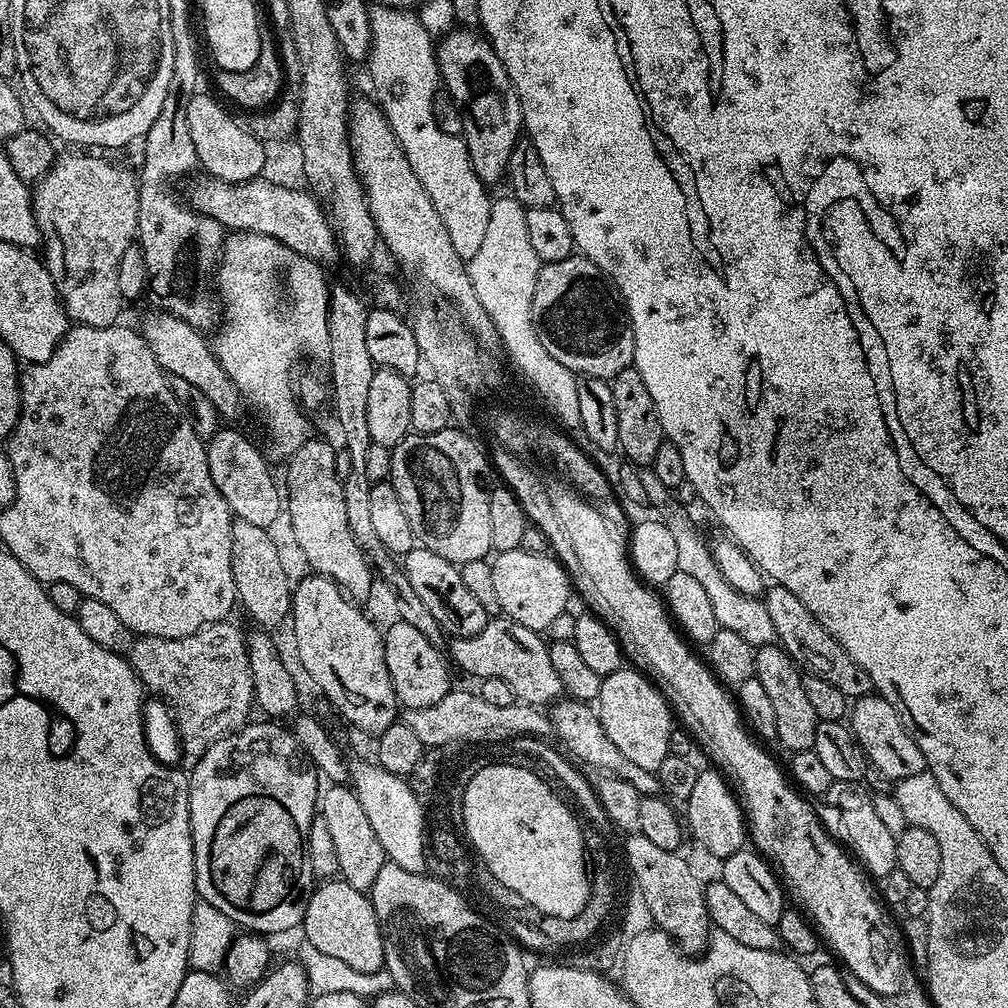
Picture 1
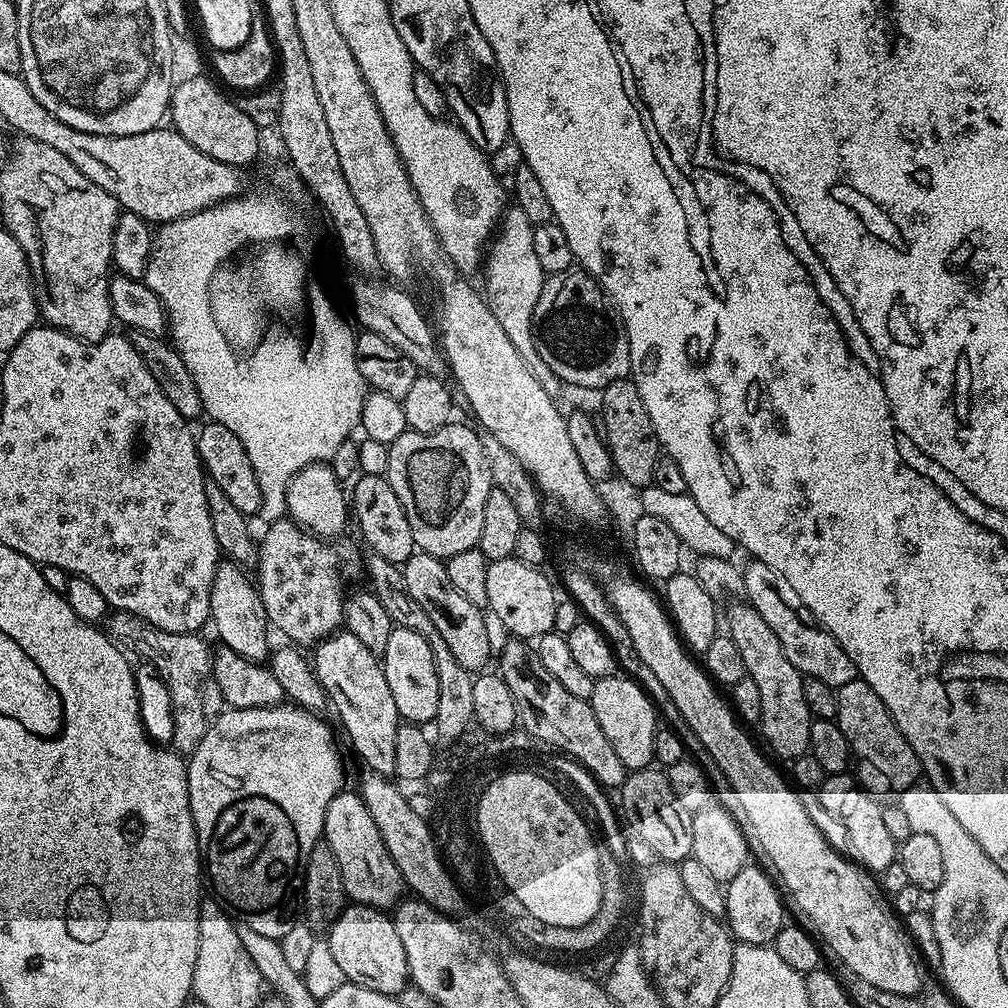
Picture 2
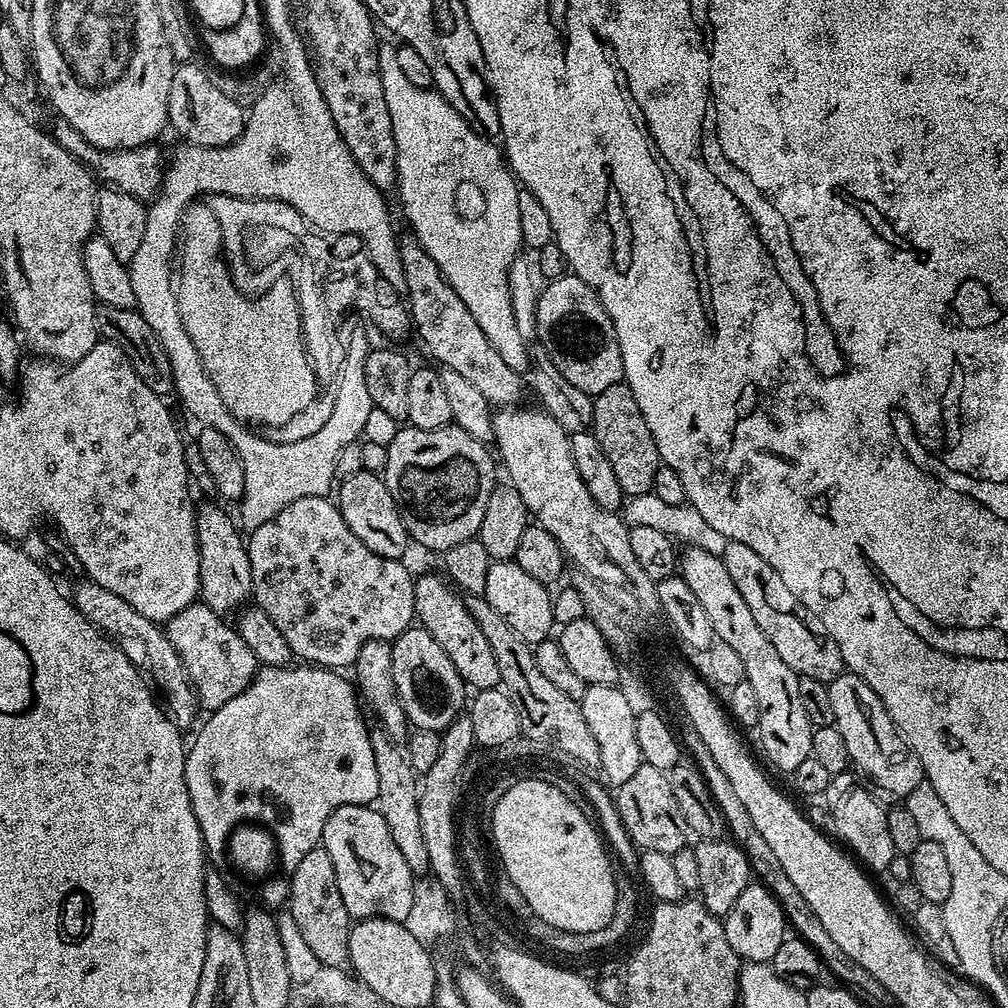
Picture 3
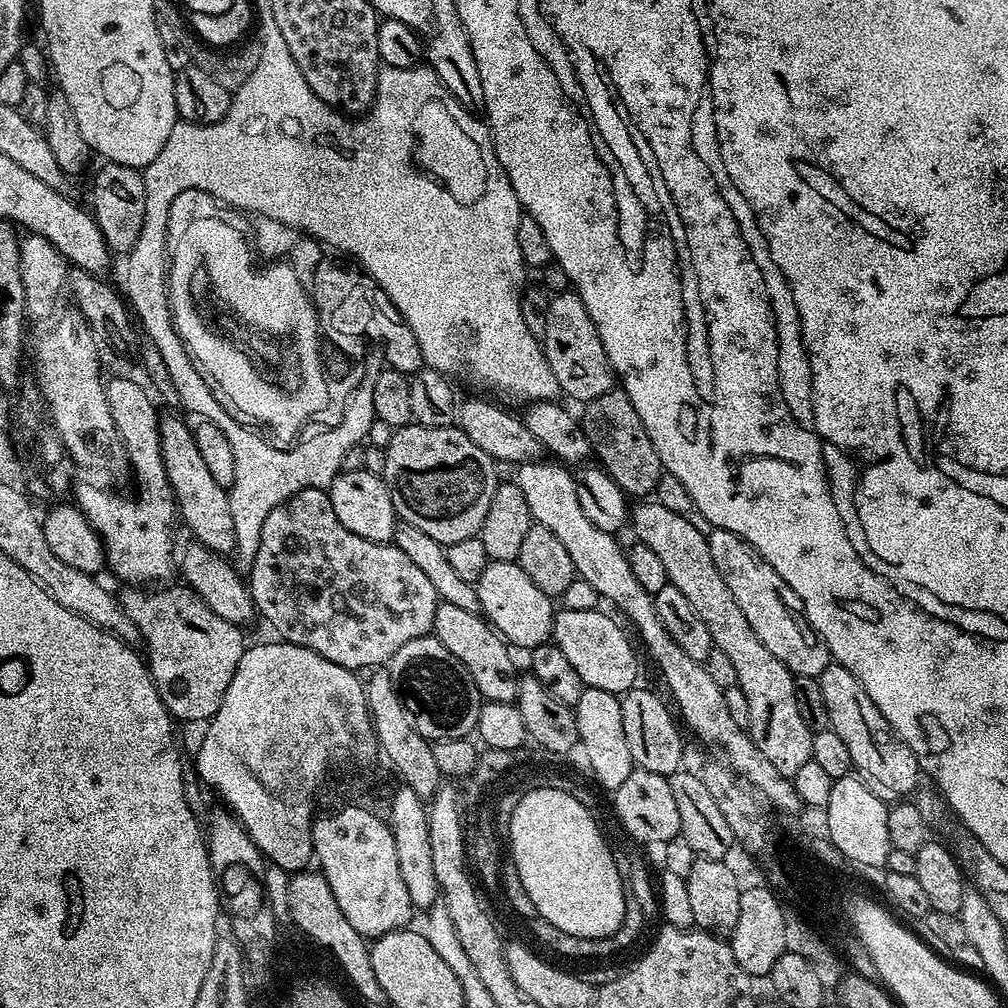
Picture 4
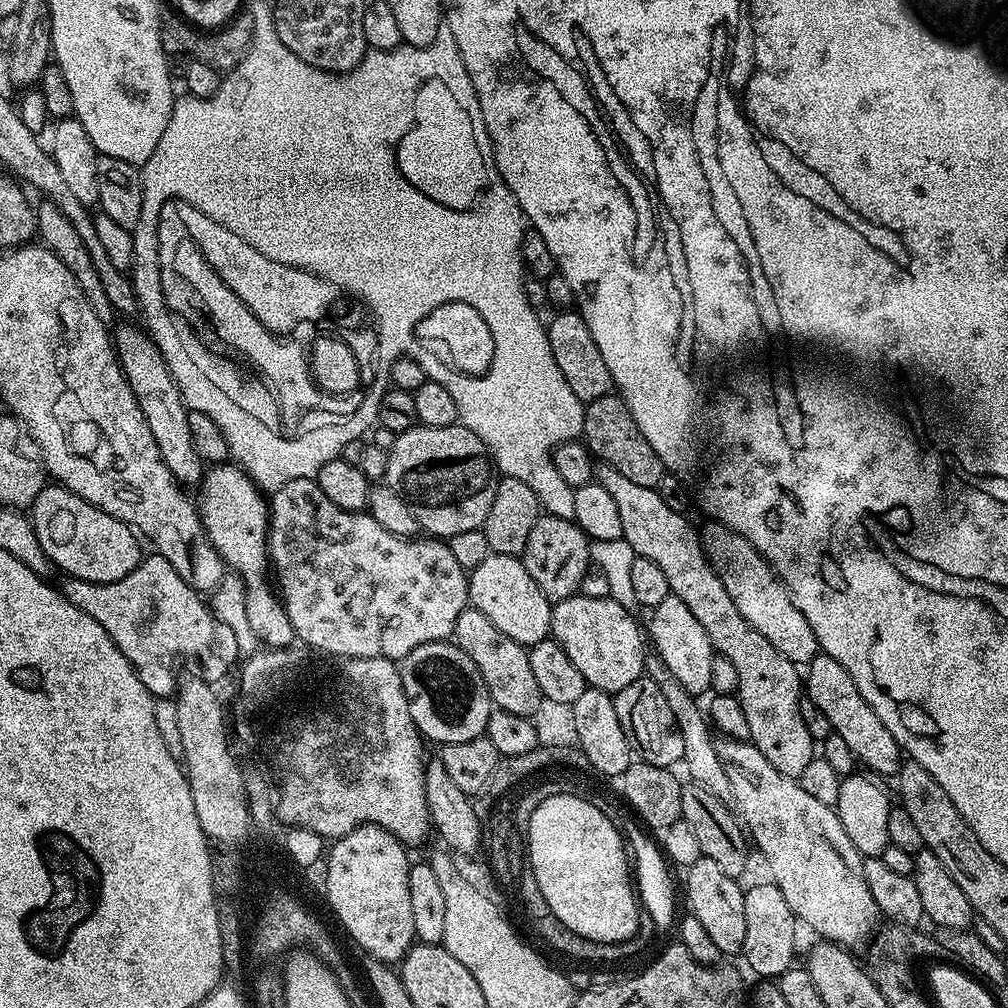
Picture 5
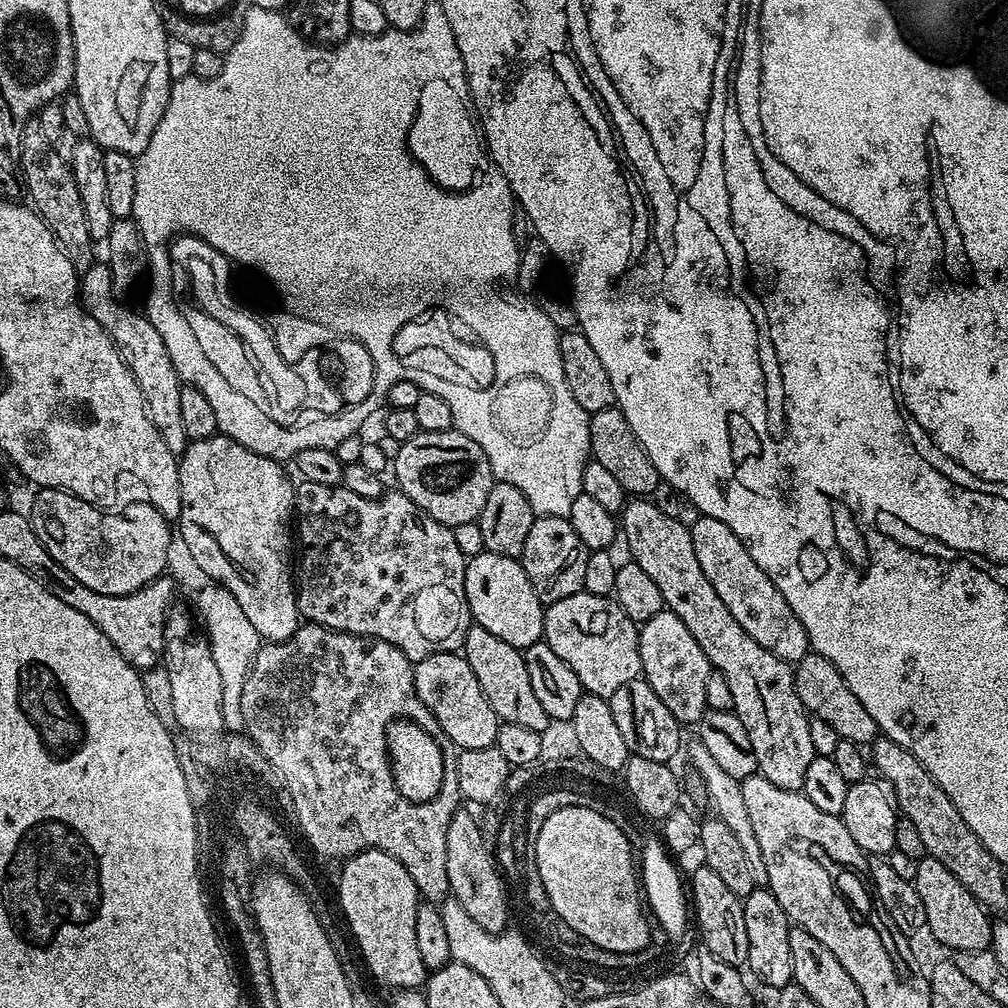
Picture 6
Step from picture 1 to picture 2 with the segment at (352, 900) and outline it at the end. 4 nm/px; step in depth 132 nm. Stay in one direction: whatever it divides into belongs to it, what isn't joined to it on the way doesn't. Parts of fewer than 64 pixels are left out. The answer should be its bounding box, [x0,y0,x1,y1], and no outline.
[327,904,409,996]

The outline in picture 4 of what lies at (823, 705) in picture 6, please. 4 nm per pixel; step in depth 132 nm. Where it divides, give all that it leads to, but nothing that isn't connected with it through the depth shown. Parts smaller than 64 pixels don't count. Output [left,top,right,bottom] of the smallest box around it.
[818,662,922,798]

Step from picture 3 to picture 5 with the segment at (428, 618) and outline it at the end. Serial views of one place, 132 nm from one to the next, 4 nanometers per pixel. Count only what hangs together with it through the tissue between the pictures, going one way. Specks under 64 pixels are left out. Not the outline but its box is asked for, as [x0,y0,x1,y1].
[451,606,544,718]

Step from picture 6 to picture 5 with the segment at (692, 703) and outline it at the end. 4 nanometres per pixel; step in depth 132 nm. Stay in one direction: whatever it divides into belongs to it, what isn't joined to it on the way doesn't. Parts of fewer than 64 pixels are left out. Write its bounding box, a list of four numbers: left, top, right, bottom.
[646,595,714,697]

